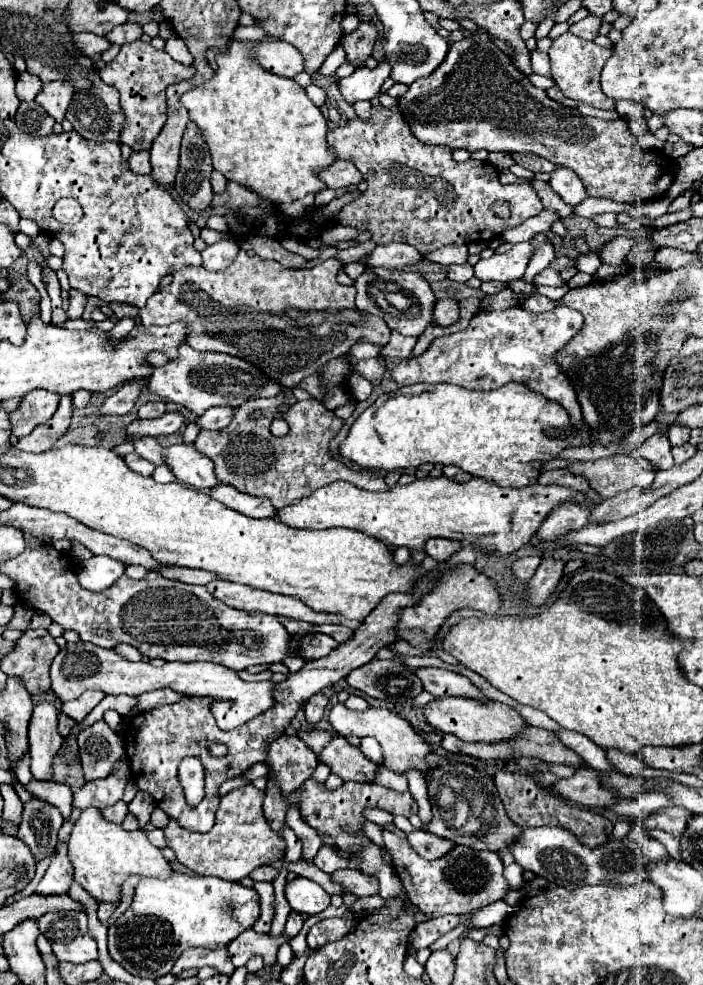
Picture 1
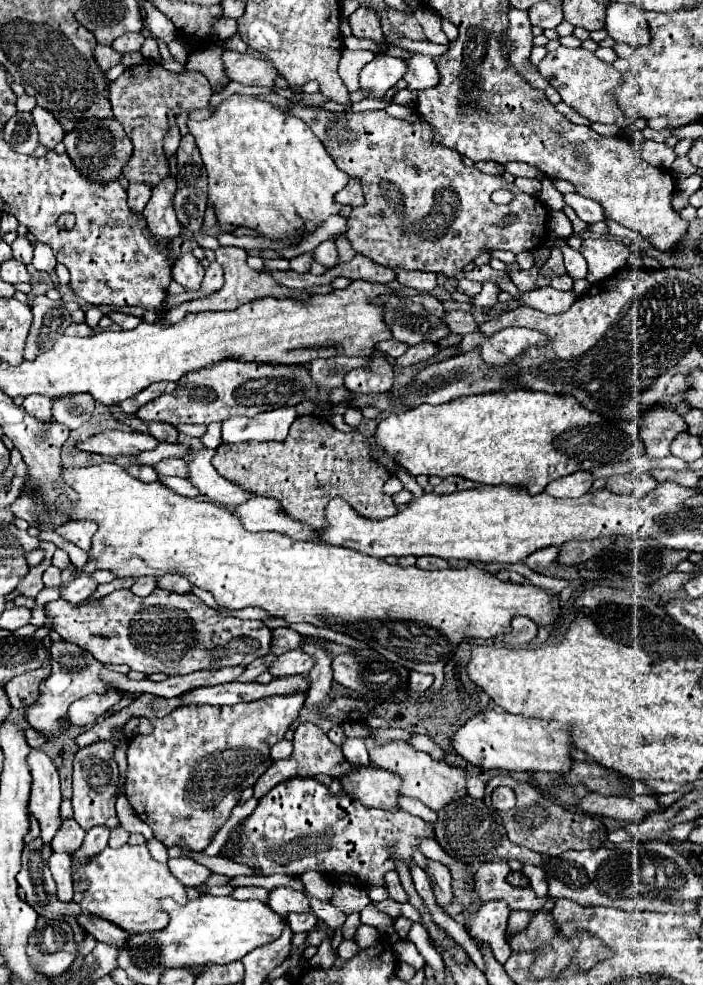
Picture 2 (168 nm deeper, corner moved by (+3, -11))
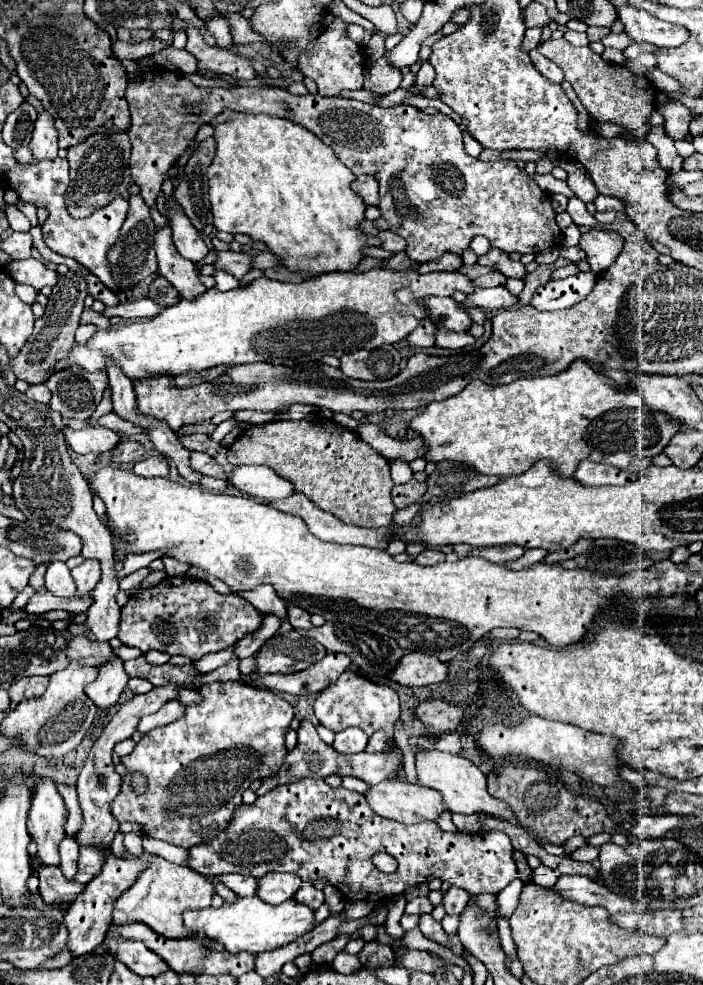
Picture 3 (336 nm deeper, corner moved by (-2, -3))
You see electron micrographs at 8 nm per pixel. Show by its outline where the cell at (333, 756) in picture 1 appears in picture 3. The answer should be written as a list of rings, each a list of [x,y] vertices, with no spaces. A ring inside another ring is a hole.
[[[400,777],[372,785],[364,797],[378,815],[400,823],[418,823],[424,819],[436,821],[436,817],[446,809],[438,791],[402,781]]]

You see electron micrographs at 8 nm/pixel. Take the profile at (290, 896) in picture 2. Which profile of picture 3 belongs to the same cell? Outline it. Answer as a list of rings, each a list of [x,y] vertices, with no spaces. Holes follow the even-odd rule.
[[[268,873],[258,879],[258,897],[266,903],[278,905],[286,899],[292,899],[300,885],[302,879],[294,873]]]

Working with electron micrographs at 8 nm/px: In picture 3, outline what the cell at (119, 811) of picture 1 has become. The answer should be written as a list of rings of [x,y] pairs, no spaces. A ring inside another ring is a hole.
[[[81,846],[79,850],[78,883],[90,883],[96,875],[100,875],[100,867],[106,863],[106,857],[110,855],[110,847]]]

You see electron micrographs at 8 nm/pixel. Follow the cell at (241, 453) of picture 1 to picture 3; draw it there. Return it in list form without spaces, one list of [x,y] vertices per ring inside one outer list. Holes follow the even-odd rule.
[[[308,415],[302,421],[270,421],[264,425],[250,425],[248,431],[228,447],[228,463],[232,465],[266,465],[282,479],[294,483],[298,493],[304,493],[316,507],[322,511],[330,511],[342,523],[360,525],[360,527],[386,527],[392,523],[396,507],[392,503],[392,479],[390,479],[390,463],[376,453],[368,443],[354,435],[354,431],[340,427],[332,421],[322,421],[318,415]]]

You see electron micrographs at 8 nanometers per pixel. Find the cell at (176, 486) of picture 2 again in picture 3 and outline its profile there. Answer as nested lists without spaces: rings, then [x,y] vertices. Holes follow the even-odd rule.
[[[202,477],[202,483],[200,483],[202,489],[208,489],[208,491],[224,491],[228,487],[228,483],[224,479],[212,479],[212,477]]]

